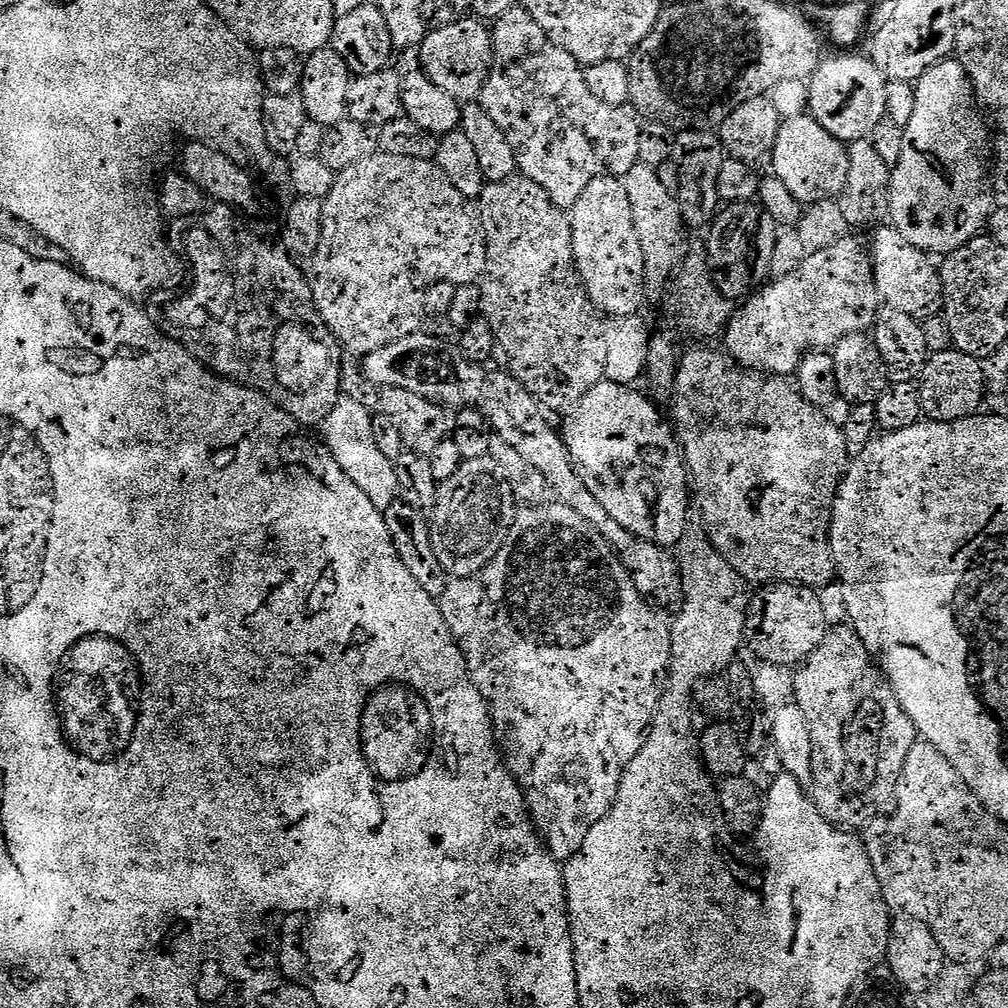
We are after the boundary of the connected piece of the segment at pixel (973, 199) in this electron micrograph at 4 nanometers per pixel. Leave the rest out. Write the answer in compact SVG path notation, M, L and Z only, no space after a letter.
M949 58L943 60L940 64L935 64L926 74L922 74L920 80L915 81L914 87L916 90L914 118L910 118L910 122L902 130L904 145L900 148L900 157L897 158L896 164L894 160L894 167L891 169L892 181L888 184L888 216L890 217L891 227L896 228L898 234L902 234L902 238L906 238L906 242L910 242L910 246L927 252L933 257L943 258L949 252L966 246L966 242L970 242L975 236L981 235L985 231L988 219L994 211L994 196L990 191L989 177L988 180L984 177L984 156L980 153L981 113L978 111L978 105L972 90L972 83L968 80L966 70L960 65L960 61L955 58Z

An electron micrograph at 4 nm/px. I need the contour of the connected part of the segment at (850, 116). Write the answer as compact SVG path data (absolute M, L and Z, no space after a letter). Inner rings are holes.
M836 55L840 56L833 60L825 59L808 80L808 112L824 129L834 134L834 138L845 142L869 139L873 135L871 132L880 123L885 123L888 115L886 90L890 81L867 55Z

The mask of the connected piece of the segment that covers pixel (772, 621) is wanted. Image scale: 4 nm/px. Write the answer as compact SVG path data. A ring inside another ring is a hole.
M779 582L761 587L757 592L760 593L748 601L744 631L747 647L752 647L751 655L777 666L800 666L815 657L828 636L828 612L820 601L821 593L801 584Z

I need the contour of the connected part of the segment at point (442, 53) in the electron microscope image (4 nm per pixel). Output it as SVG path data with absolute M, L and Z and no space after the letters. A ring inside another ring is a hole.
M465 18L450 26L431 29L418 46L420 52L419 71L446 90L455 100L472 102L484 89L488 72L492 68L492 34L487 23L476 18Z

